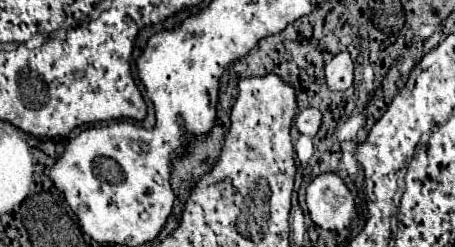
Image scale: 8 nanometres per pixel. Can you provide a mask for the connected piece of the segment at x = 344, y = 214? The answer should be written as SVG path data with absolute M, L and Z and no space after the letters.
M334 172L318 174L306 188L310 218L324 230L344 230L356 218L356 204L344 180Z

